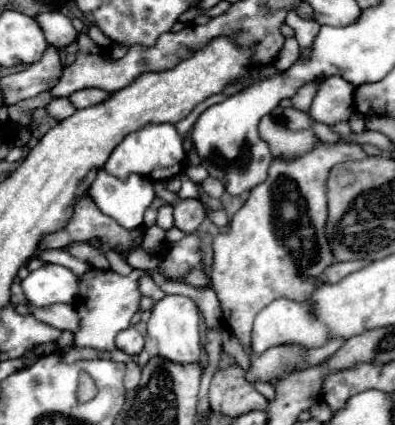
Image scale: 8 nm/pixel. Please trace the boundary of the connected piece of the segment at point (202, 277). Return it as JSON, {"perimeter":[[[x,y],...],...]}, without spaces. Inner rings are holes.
{"perimeter":[[[199,266],[199,268],[193,268],[191,272],[187,272],[187,276],[185,276],[181,282],[189,284],[189,286],[193,286],[193,288],[201,288],[201,290],[203,290],[203,288],[207,288],[209,278],[207,278],[207,274],[205,274],[205,268]]]}

